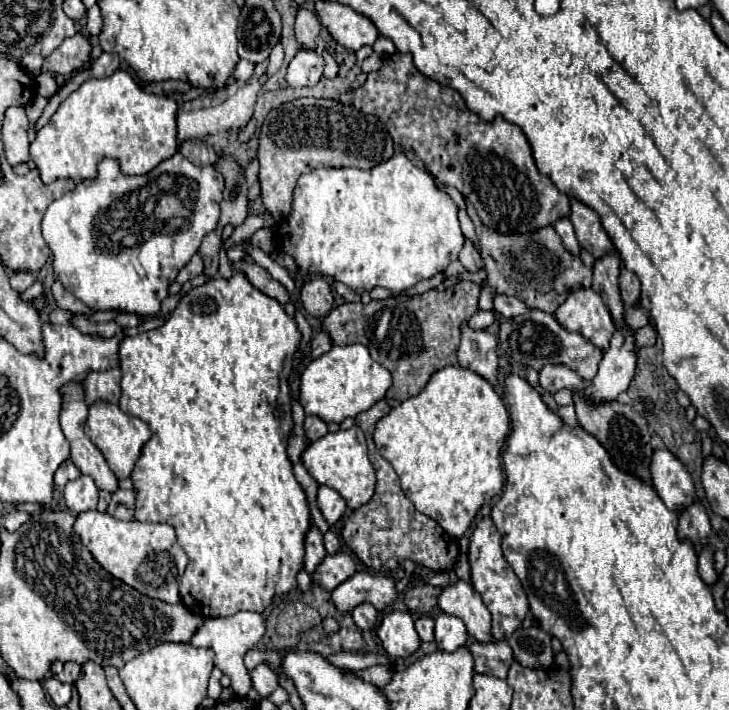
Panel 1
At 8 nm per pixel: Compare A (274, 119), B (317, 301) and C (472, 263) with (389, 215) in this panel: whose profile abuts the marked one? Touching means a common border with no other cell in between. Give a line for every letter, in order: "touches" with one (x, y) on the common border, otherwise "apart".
A: touches (329, 167)
B: touches (322, 275)
C: touches (461, 249)

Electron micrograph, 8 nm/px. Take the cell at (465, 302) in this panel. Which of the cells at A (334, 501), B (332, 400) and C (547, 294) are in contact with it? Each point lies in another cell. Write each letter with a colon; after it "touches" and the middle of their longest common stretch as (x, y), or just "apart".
A: apart
B: touches (372, 359)
C: touches (479, 297)

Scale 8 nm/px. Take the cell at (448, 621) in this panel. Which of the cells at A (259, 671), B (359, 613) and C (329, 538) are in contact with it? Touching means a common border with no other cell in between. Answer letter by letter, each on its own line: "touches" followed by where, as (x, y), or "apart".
A: apart
B: apart
C: apart

